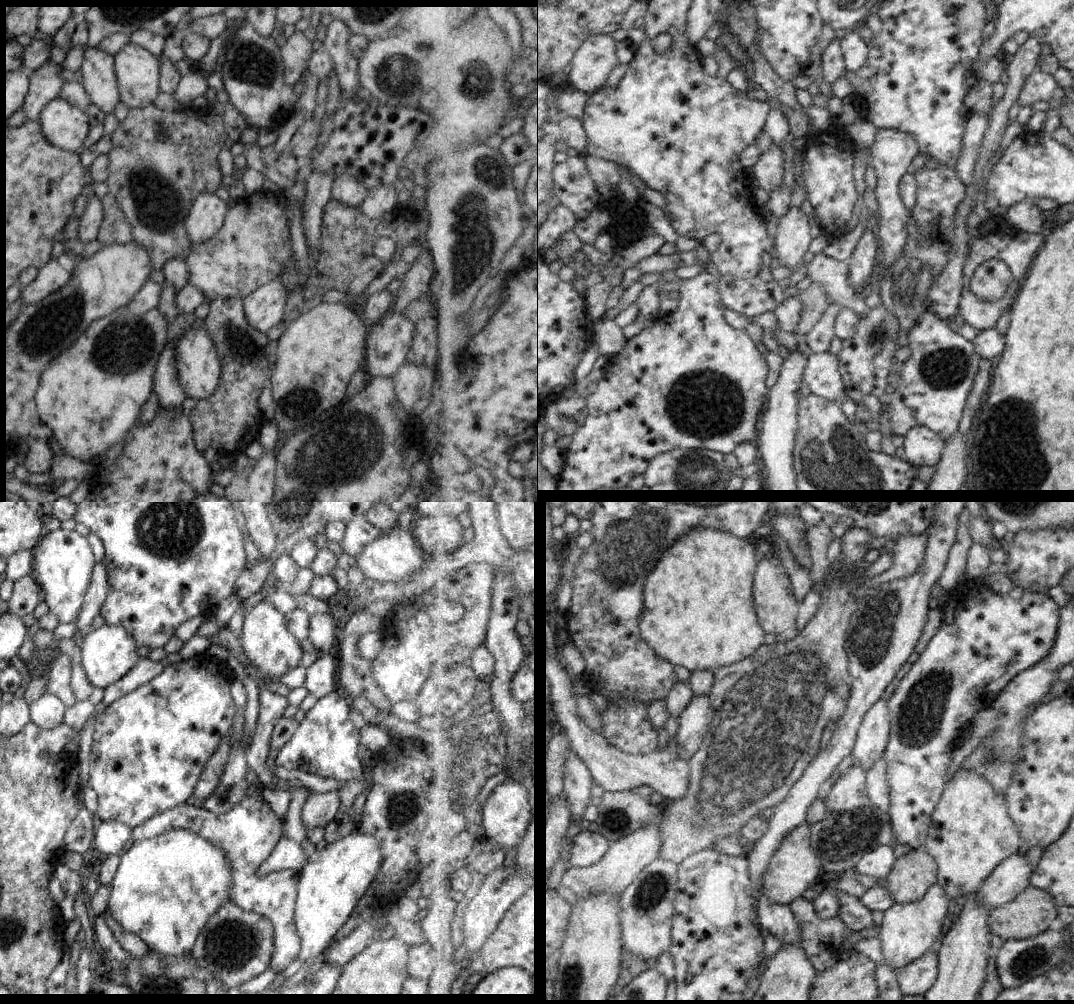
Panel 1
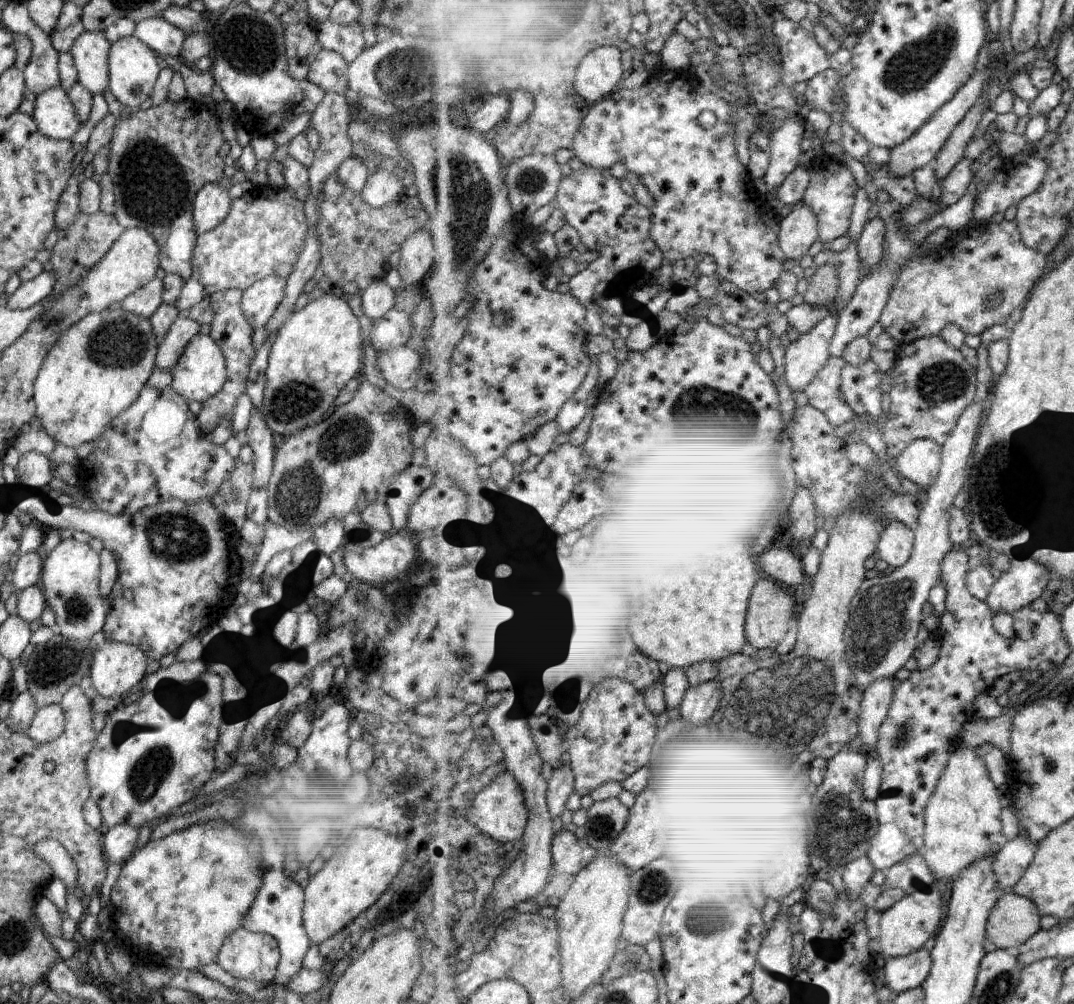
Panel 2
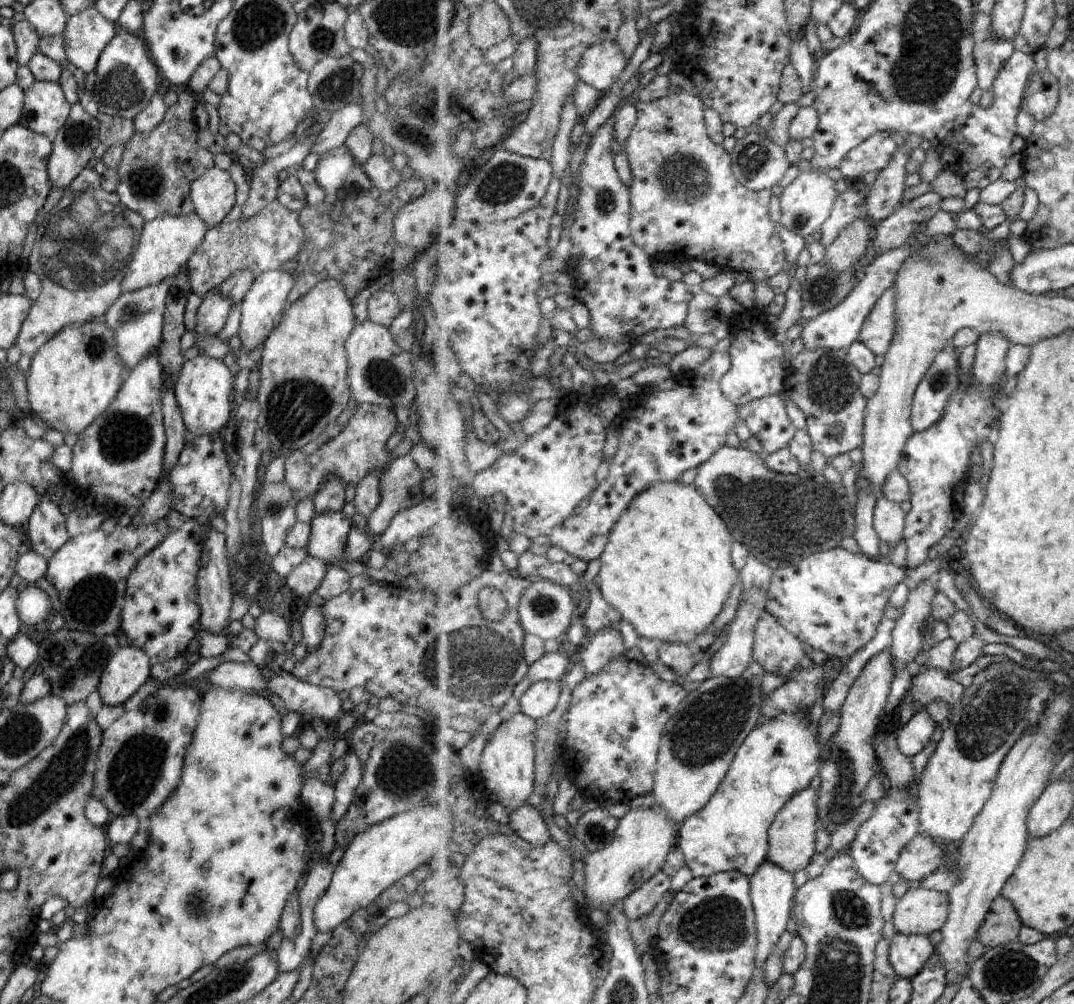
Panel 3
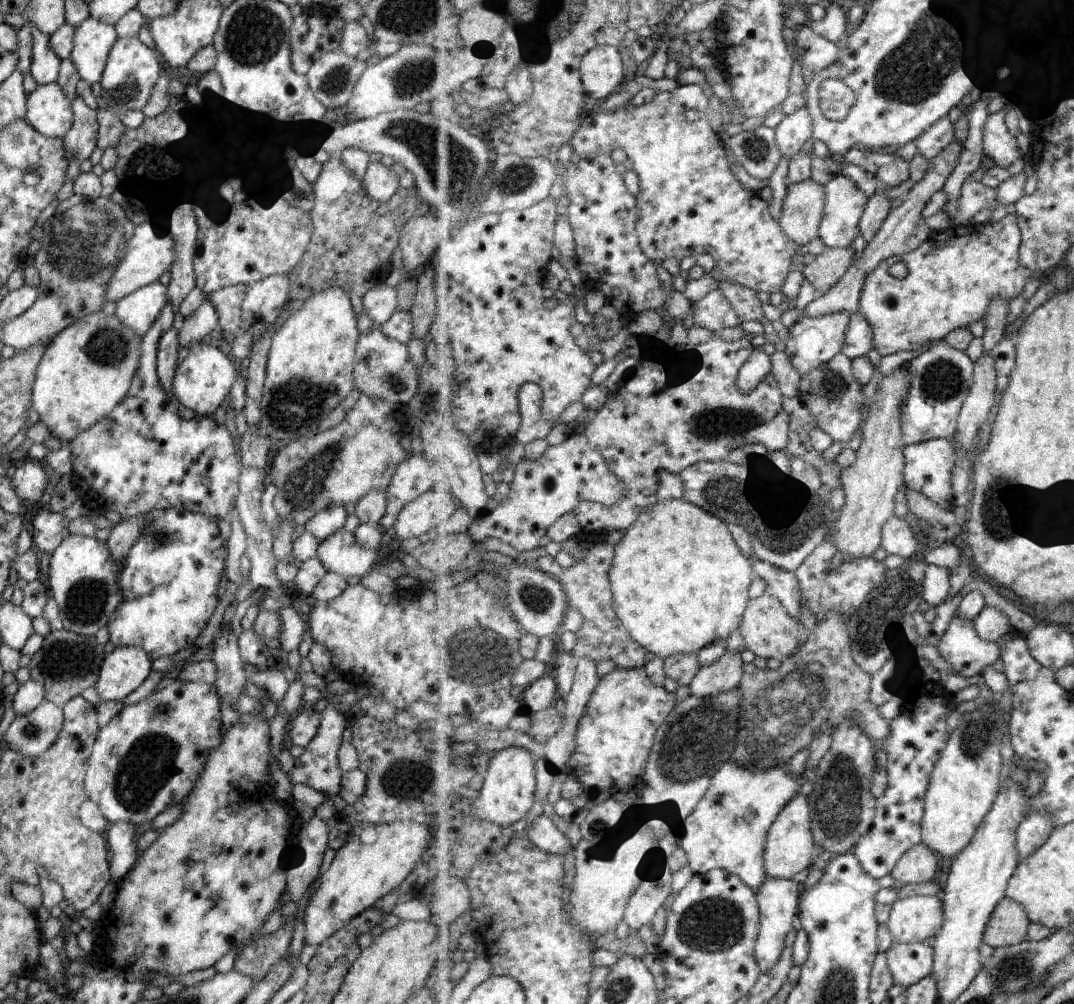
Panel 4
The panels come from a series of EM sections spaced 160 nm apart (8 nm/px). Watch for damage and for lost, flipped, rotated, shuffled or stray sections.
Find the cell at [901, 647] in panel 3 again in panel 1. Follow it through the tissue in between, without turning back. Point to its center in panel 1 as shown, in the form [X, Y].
[873, 737]

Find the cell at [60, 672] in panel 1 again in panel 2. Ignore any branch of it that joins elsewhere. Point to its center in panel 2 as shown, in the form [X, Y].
[37, 790]

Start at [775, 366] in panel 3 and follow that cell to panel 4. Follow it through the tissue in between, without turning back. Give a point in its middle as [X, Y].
[753, 375]

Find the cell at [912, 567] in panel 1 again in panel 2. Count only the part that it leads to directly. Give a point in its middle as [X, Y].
[898, 542]

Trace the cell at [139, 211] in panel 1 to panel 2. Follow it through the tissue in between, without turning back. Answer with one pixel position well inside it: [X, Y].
[158, 158]

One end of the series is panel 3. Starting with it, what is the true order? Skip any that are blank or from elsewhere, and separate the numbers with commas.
3, 4, 2, 1

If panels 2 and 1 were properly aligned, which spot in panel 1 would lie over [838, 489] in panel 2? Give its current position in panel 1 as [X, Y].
[838, 476]

